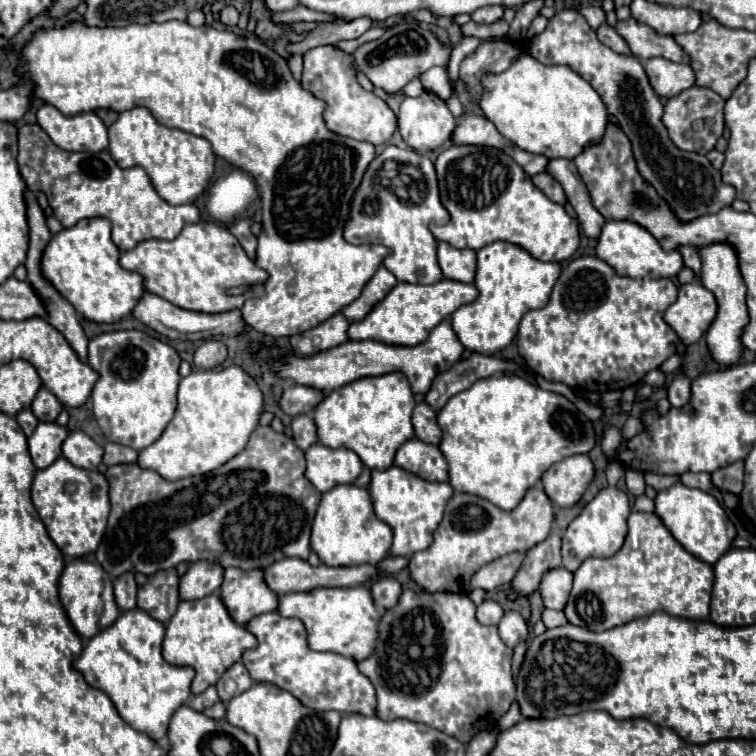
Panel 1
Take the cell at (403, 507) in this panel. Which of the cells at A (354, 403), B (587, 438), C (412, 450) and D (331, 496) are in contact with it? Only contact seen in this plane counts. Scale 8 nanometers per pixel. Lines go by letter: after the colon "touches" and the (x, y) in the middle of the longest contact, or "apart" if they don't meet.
A: touches (382, 469)
B: touches (451, 487)
C: touches (418, 475)
D: touches (381, 519)

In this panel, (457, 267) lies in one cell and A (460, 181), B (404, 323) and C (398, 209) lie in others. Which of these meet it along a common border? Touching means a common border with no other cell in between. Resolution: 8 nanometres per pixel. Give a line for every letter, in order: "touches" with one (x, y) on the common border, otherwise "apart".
A: touches (457, 247)
B: touches (457, 280)
C: touches (438, 261)

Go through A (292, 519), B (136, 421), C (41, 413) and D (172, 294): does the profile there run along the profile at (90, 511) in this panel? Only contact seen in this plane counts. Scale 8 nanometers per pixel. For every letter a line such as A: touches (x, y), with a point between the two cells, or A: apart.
A: touches (109, 512)
B: apart
C: apart
D: apart

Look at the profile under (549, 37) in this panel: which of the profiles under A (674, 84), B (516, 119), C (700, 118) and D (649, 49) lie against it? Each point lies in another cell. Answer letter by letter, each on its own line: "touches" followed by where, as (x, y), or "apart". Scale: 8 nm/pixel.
A: touches (649, 80)
B: touches (548, 64)
C: touches (673, 142)
D: touches (636, 56)

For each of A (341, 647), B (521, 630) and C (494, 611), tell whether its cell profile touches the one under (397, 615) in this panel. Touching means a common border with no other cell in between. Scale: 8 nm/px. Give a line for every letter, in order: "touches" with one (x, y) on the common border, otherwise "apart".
A: touches (376, 641)
B: touches (501, 638)
C: touches (482, 623)

